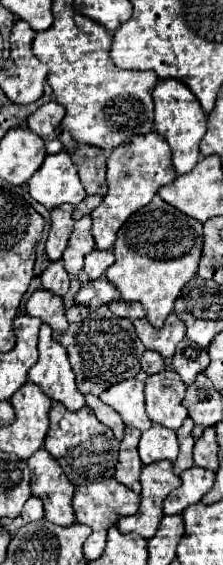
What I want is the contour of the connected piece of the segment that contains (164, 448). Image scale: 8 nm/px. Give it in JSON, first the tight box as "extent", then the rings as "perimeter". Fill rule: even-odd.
{"extent":[139,425,179,465],"perimeter":[[[153,425],[141,435],[139,455],[143,465],[163,461],[163,459],[175,461],[177,453],[179,453],[179,445],[173,429],[167,429],[163,425]]]}

